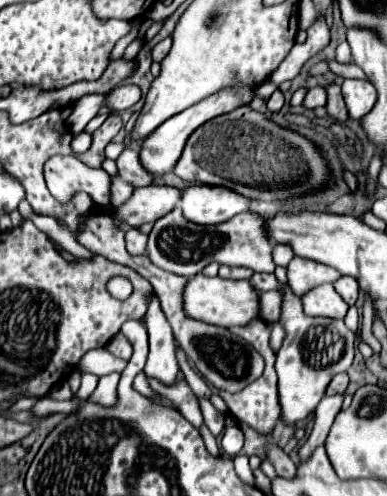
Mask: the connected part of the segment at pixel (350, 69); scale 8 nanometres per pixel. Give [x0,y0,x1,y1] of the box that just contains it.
[329,60,366,79]

